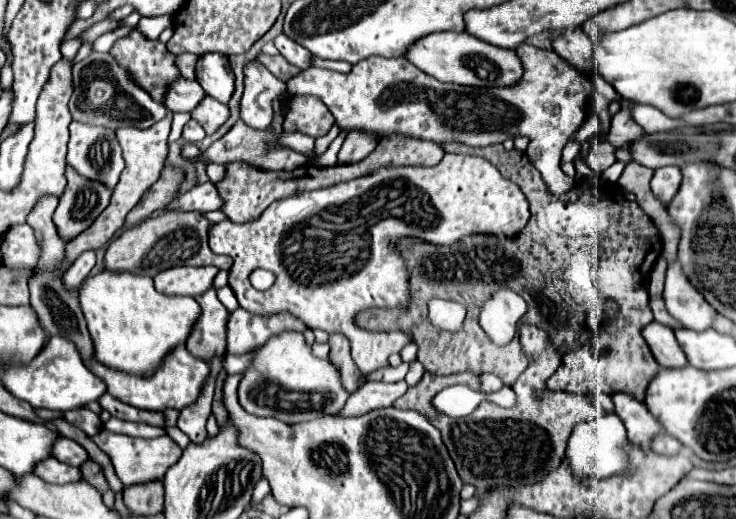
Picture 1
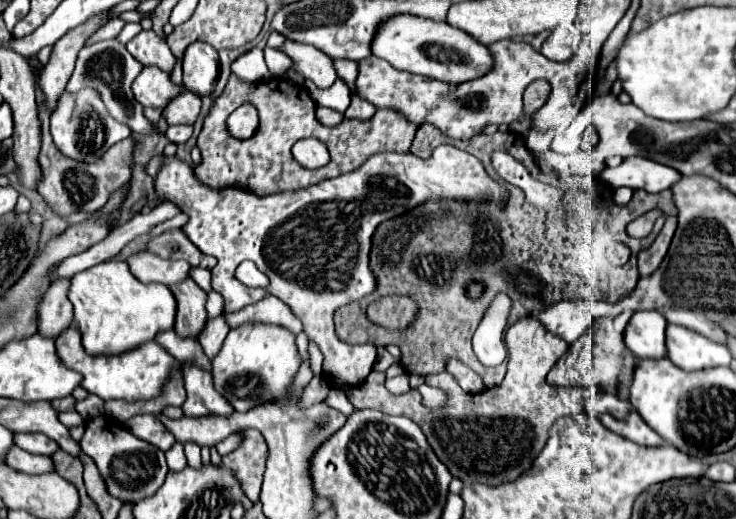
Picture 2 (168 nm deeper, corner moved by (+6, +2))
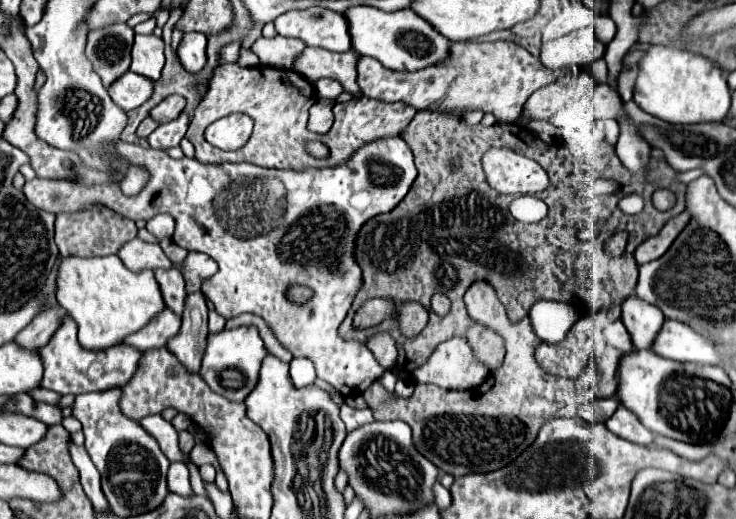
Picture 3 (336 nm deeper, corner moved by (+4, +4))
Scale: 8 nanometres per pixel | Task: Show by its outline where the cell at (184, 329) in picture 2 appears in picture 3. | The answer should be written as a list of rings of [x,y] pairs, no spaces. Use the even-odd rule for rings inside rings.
[[[174,267],[172,269],[156,269],[154,275],[160,285],[166,307],[172,309],[176,315],[182,315],[186,291],[184,291],[184,277],[180,275],[180,271]]]

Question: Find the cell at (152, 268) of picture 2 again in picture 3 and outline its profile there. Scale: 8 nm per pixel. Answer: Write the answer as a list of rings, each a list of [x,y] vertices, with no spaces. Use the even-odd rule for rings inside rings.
[[[134,237],[132,241],[124,243],[118,251],[118,257],[122,259],[124,267],[128,267],[130,271],[142,271],[142,269],[170,269],[172,261],[164,255],[160,245],[152,245],[146,243],[138,237]]]

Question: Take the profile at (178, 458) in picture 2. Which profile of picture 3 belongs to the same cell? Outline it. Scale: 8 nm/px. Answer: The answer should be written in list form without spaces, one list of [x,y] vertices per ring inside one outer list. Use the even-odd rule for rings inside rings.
[[[172,463],[168,471],[168,489],[180,497],[192,497],[192,485],[188,477],[188,467],[182,463]]]

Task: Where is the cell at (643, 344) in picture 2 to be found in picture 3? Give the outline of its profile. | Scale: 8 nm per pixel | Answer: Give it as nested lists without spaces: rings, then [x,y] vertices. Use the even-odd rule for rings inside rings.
[[[634,295],[624,299],[620,319],[632,335],[634,349],[650,349],[664,323],[664,315],[656,305],[650,305]]]

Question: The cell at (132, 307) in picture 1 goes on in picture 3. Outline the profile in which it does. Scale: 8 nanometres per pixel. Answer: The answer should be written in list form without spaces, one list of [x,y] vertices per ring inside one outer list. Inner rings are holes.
[[[118,255],[62,257],[56,277],[56,301],[78,325],[78,341],[84,349],[108,349],[124,337],[140,331],[164,309],[154,273],[128,271]]]

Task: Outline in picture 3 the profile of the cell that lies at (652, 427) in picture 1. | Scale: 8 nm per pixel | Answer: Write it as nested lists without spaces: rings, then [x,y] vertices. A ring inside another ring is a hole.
[[[614,397],[608,399],[594,399],[586,405],[582,405],[576,415],[588,423],[604,423],[612,417],[612,413],[618,409],[618,401]]]

